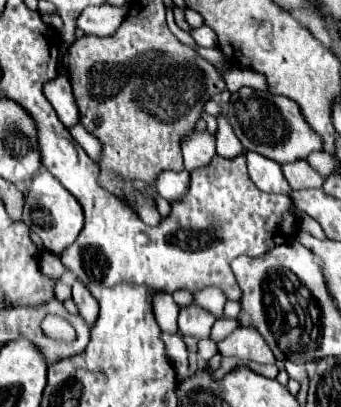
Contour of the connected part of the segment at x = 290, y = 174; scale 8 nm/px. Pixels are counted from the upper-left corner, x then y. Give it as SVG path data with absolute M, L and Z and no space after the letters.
M298 160L298 162L292 162L292 164L284 164L282 170L284 170L284 176L286 176L288 184L292 186L292 190L322 188L322 184L324 184L324 178L306 160Z

